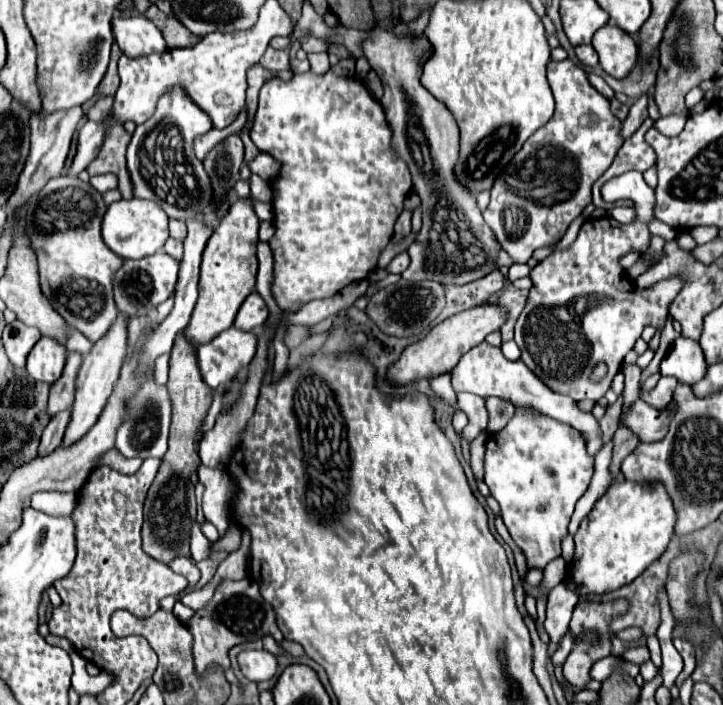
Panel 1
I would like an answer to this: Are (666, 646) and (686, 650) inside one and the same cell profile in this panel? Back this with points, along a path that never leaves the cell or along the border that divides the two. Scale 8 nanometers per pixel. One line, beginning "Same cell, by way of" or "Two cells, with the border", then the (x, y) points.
Two cells, with the border (676, 642), (675, 647), (679, 650), (684, 661), (684, 667), (676, 680), (676, 686)

